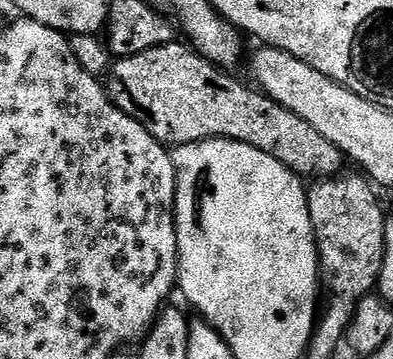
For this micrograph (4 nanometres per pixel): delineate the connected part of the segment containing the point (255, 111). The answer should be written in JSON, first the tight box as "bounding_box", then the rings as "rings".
{"bounding_box":[104,40,344,179],"rings":[[[173,40],[131,57],[117,58],[104,81],[114,105],[136,119],[161,145],[173,147],[226,137],[272,155],[303,179],[337,177],[343,172],[344,155],[312,123],[292,115],[288,107],[280,107],[253,84],[237,81],[233,72],[214,65],[189,44],[178,44]]]}

